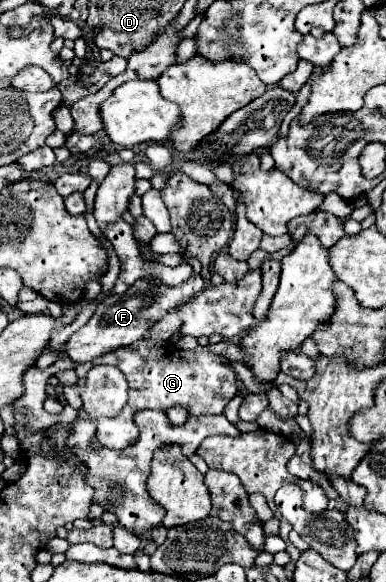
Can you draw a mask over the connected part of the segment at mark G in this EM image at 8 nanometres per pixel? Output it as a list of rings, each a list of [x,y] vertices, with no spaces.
[[[139,340],[129,348],[117,348],[117,352],[109,352],[109,356],[99,356],[97,360],[75,364],[77,378],[83,380],[89,368],[95,364],[111,364],[121,368],[129,384],[129,400],[125,408],[115,418],[103,418],[97,422],[97,442],[107,448],[121,450],[137,440],[139,430],[133,422],[133,414],[137,410],[169,410],[173,406],[187,408],[193,416],[201,414],[223,414],[227,402],[237,394],[237,378],[233,366],[223,362],[221,356],[209,354],[203,346],[195,350],[181,350],[175,346],[153,346],[149,340]]]

